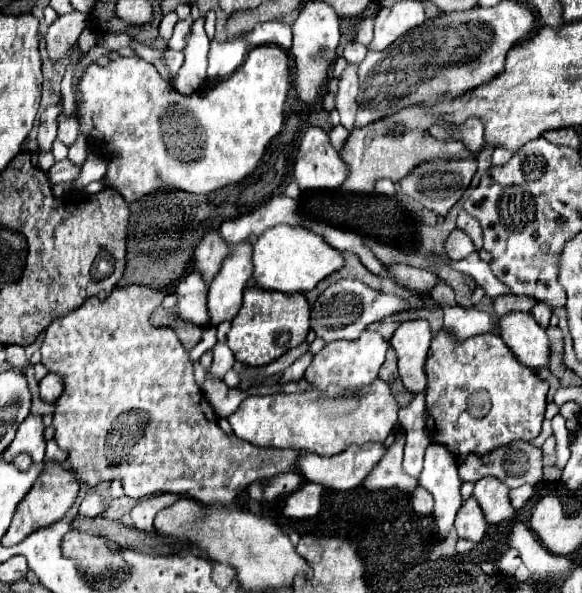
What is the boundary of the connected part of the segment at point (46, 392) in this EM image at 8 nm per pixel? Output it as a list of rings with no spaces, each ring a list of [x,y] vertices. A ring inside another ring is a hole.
[[[48,373],[40,382],[40,398],[44,402],[54,402],[56,396],[60,396],[62,393],[64,384],[60,376],[56,376],[54,373]]]

